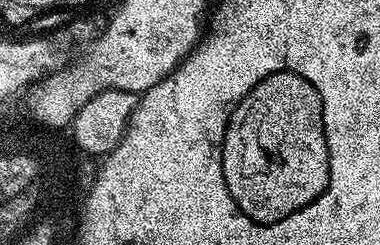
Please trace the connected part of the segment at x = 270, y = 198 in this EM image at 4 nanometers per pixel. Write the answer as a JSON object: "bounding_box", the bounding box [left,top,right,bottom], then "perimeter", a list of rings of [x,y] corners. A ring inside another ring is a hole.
{"bounding_box":[223,71,329,224],"perimeter":[[[280,71],[268,75],[262,82],[258,82],[257,86],[251,88],[250,94],[233,110],[231,118],[228,120],[227,132],[223,140],[223,177],[226,179],[227,189],[230,190],[231,197],[234,198],[240,212],[246,214],[256,224],[276,224],[282,218],[288,217],[290,213],[317,200],[325,192],[329,184],[329,147],[326,146],[321,96],[308,79],[302,78],[301,75],[294,74],[292,71]]]}

